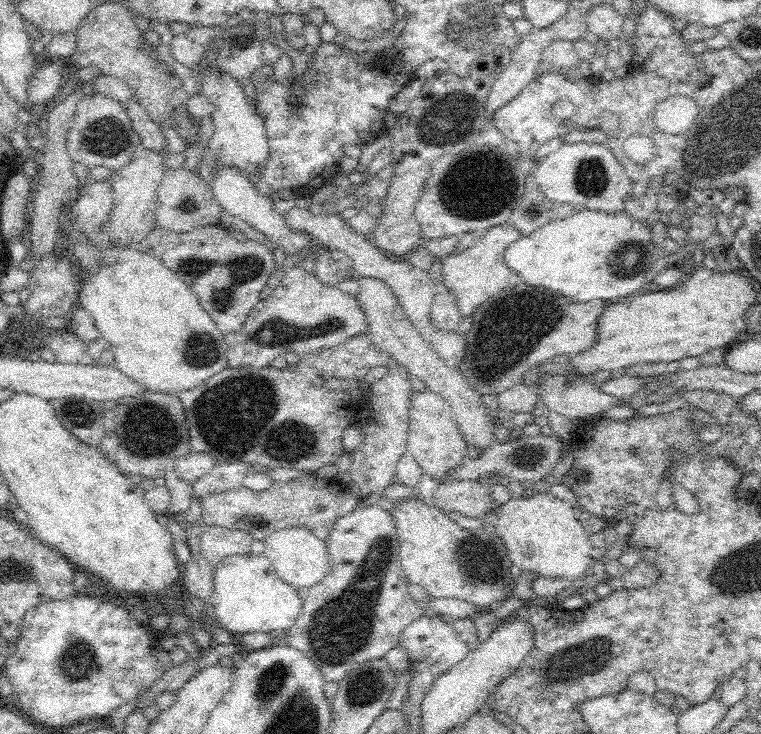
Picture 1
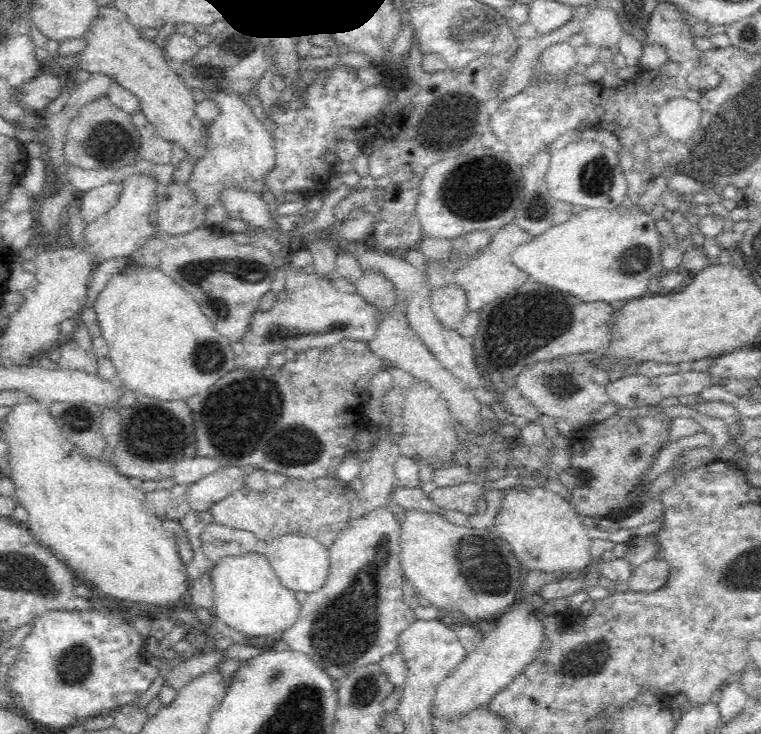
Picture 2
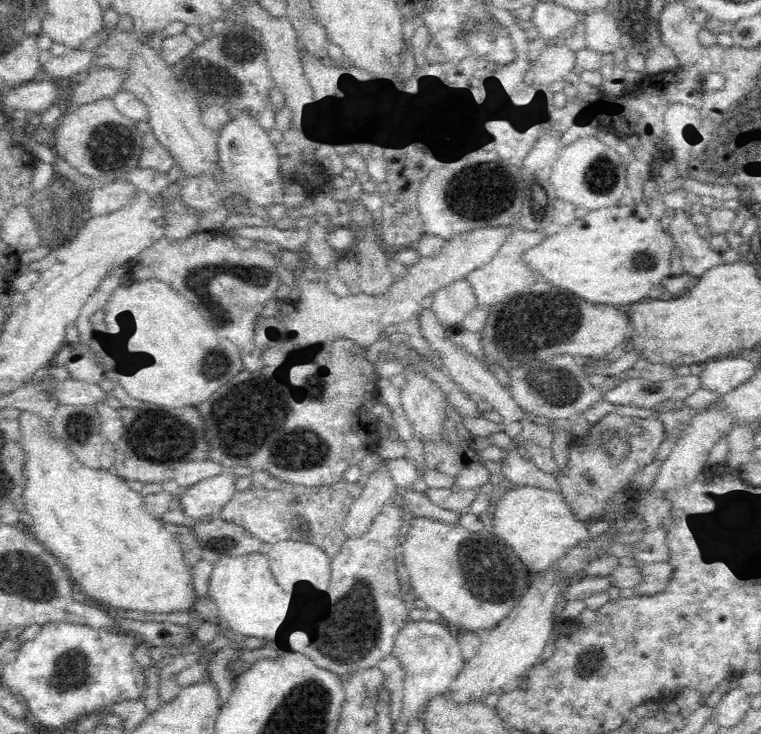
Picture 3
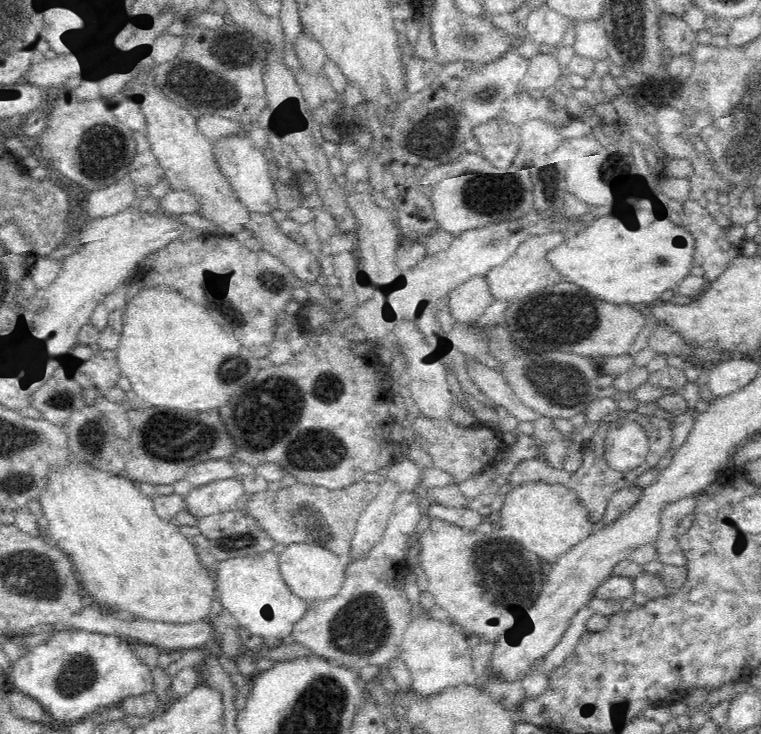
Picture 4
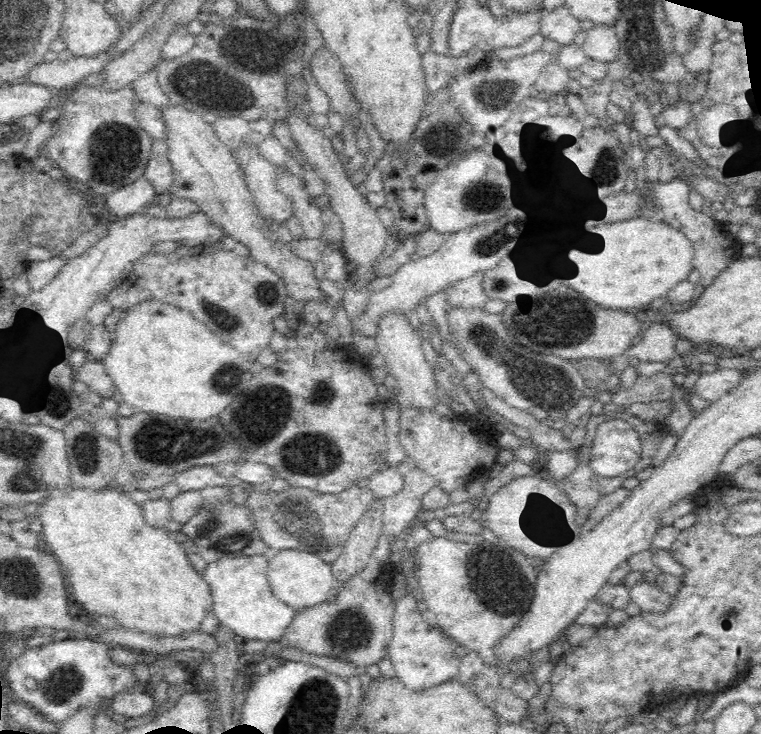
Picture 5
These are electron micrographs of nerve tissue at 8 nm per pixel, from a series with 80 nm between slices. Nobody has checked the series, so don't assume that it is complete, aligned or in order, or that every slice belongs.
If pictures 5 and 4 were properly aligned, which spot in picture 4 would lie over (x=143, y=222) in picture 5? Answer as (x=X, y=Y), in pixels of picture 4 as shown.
(x=132, y=224)

